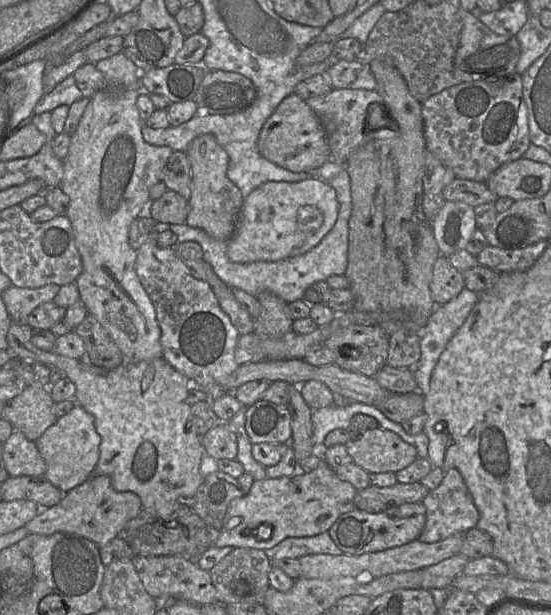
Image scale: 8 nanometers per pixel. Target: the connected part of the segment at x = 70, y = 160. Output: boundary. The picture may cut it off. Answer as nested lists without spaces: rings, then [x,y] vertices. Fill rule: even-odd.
[[[123,52],[98,61],[95,67],[105,76],[106,86],[89,99],[79,125],[71,136],[69,151],[63,161],[64,175],[60,187],[69,197],[65,215],[71,222],[82,259],[83,270],[75,281],[81,300],[116,343],[123,354],[123,361],[137,363],[160,358],[163,350],[155,307],[135,270],[137,251],[129,244],[129,227],[148,207],[150,189],[162,182],[161,171],[173,149],[150,145],[143,139],[143,122],[136,104],[141,93],[141,72],[138,67]]]

